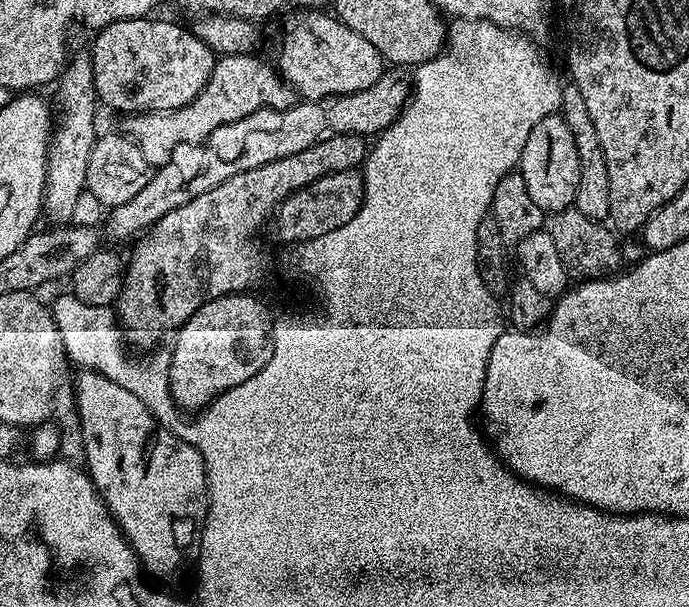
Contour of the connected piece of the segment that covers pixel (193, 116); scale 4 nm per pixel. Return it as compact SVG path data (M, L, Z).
M241 54L238 56L220 56L217 59L214 70L206 82L206 86L186 106L178 110L169 112L141 112L127 117L123 131L135 140L136 145L146 154L146 162L153 166L159 166L167 162L174 146L183 144L199 144L201 140L206 139L211 132L218 130L218 126L238 122L238 118L246 118L250 114L257 112L259 108L290 108L294 103L294 93L287 84L284 83L283 76L271 63L263 64L256 57L256 54Z

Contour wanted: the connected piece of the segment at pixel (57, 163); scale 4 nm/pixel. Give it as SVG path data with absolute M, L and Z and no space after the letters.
M76 53L67 61L56 82L58 86L58 100L62 112L56 116L56 125L48 144L47 178L44 187L45 219L55 227L65 227L72 221L74 207L78 198L86 190L86 168L89 166L90 150L96 144L95 108L98 108L96 87L93 84L93 64L91 55Z

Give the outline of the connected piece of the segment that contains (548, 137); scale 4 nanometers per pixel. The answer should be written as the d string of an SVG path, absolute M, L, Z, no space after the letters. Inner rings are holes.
M563 115L542 118L542 122L530 130L530 138L526 138L526 146L522 146L518 170L522 178L526 178L530 198L534 198L534 203L545 214L555 214L575 205L580 177L578 146L574 146L574 134L570 134L570 126Z

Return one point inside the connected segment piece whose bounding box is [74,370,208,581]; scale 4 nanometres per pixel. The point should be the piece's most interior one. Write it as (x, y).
(154, 484)

